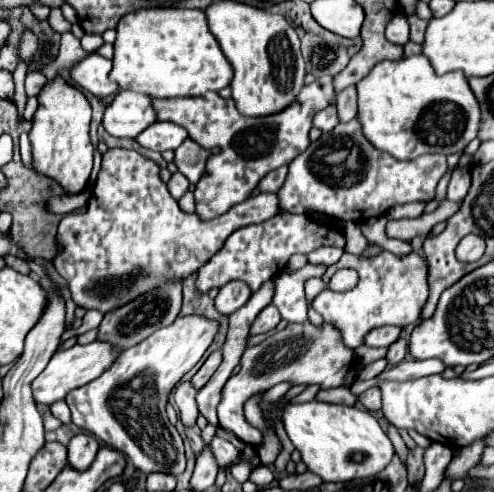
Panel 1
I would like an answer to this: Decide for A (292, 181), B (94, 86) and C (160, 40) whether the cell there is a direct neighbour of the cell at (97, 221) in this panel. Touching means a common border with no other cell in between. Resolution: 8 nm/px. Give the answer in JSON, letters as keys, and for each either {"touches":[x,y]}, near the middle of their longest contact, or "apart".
{"A":{"touches":[278,202]},"B":"apart","C":"apart"}

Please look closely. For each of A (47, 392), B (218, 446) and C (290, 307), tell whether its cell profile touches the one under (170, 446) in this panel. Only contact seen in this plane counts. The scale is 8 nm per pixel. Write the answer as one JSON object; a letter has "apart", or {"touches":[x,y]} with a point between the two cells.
{"A":{"touches":[94,378]},"B":"apart","C":"apart"}

